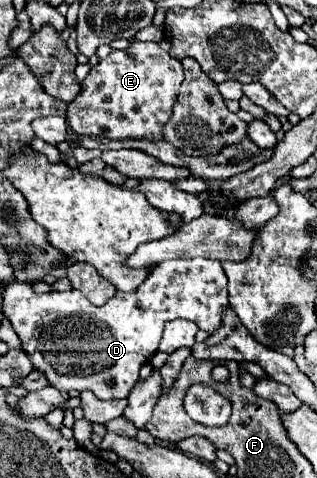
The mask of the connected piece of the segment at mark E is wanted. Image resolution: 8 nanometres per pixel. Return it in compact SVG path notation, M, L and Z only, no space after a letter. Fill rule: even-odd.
M133 41L125 51L111 51L83 81L83 95L69 103L67 123L81 137L163 141L163 125L183 83L183 65L157 43Z

